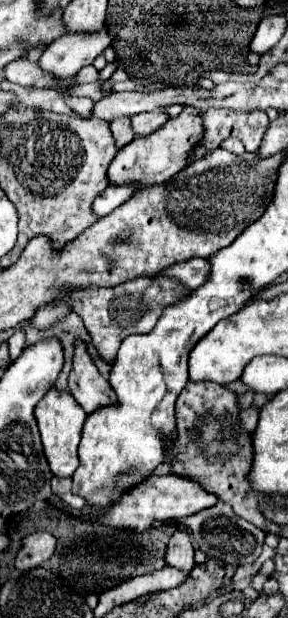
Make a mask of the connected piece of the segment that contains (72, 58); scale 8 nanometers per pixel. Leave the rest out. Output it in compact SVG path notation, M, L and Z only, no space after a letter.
M106 27L96 33L68 33L44 49L38 65L56 77L72 77L82 67L92 65L110 43Z

